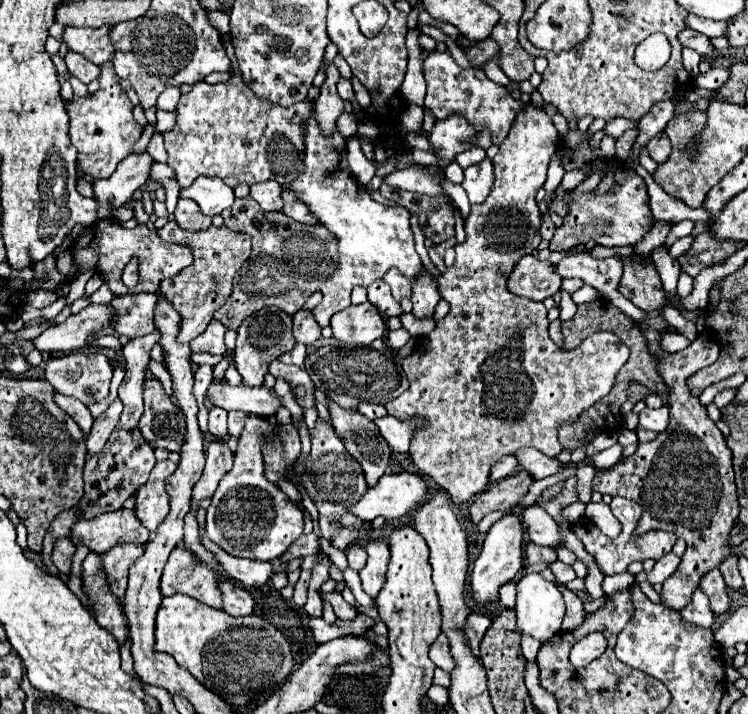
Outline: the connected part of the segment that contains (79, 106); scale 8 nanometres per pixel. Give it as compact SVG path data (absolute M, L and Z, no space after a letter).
M112 64L100 68L100 90L88 96L72 96L66 102L70 138L78 150L78 168L92 178L106 178L118 164L118 138L140 138L142 126L132 118L132 102L118 84Z

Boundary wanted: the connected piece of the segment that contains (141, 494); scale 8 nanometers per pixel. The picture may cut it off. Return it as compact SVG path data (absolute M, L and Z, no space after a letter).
M172 460L158 462L152 472L148 482L138 490L138 500L136 500L136 512L142 524L154 532L162 520L166 520L170 512L170 498L166 492L166 478L172 476L176 470Z

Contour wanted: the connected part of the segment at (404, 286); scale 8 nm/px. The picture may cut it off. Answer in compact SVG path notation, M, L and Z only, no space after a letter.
M390 270L382 280L390 286L392 296L394 296L394 300L396 300L396 302L400 302L400 300L404 300L404 298L410 298L410 296L412 296L412 284L410 284L404 276L398 276L398 272Z

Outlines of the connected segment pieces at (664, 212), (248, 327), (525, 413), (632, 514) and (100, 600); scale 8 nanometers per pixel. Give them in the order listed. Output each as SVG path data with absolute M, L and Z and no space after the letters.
M638 163L636 166L636 172L646 180L648 184L648 196L650 196L650 208L652 208L652 214L656 220L666 220L670 224L676 224L680 220L692 220L692 222L698 222L698 220L706 220L706 212L702 212L702 208L690 208L686 206L682 200L666 194L660 184L654 182L654 178L644 170L644 168Z
M266 308L266 310L258 310L252 316L248 316L238 328L238 340L234 348L236 370L242 374L244 386L262 386L264 376L268 372L268 362L276 360L284 352L290 352L294 344L296 340L292 336L292 316L290 314L284 314L276 308Z
M526 104L524 106L524 112L514 120L506 140L500 144L500 150L498 154L494 156L492 164L494 164L494 186L492 186L492 192L488 194L486 202L482 204L474 204L470 214L466 216L466 222L464 222L464 230L466 230L466 242L456 246L456 262L452 268L448 268L440 280L438 280L438 290L440 290L440 296L450 304L450 312L444 320L438 320L438 326L434 332L426 334L418 344L416 344L416 350L402 362L402 368L406 372L406 378L410 382L408 390L402 392L398 398L390 400L384 408L388 410L390 416L398 418L400 422L408 422L408 420L414 420L414 418L422 418L426 422L424 428L416 428L414 434L412 434L412 442L410 442L410 456L414 460L414 464L420 468L420 472L424 472L426 476L430 476L438 486L442 486L452 502L456 504L462 504L462 502L468 502L474 494L480 494L488 484L490 484L490 470L492 466L506 454L516 454L518 448L526 448L526 446L534 446L538 448L540 452L544 452L546 456L552 456L556 458L560 452L562 452L562 446L560 446L560 440L558 440L558 424L562 422L574 422L582 410L590 408L594 402L598 402L602 396L606 396L610 392L610 388L614 386L614 378L616 378L616 372L622 368L622 364L628 360L628 346L618 340L616 334L612 332L598 332L596 338L586 338L584 344L580 344L576 350L570 350L570 352L562 352L550 338L548 334L548 326L550 326L550 320L548 320L548 310L544 308L544 304L540 302L534 302L534 300L528 300L528 298L520 298L516 294L512 294L506 286L508 282L508 276L510 272L514 270L516 262L524 256L524 254L532 254L538 244L540 244L540 224L542 224L542 212L536 204L536 192L544 186L546 182L546 170L548 170L548 162L550 162L550 154L558 148L558 132L554 128L554 124L550 122L550 118L546 116L544 110L536 110L532 104Z
M612 498L612 512L614 516L620 520L622 524L622 532L616 536L616 538L608 538L600 532L598 526L594 526L588 518L580 518L572 524L572 532L580 538L580 542L584 544L584 548L594 556L596 564L600 566L600 570L606 574L606 576L612 576L612 574L620 574L620 572L626 572L628 564L632 562L644 562L648 558L654 558L654 560L660 560L662 556L666 556L672 546L676 544L676 534L670 534L670 532L664 532L664 530L650 530L646 534L636 534L636 528L638 528L638 520L640 520L640 512L642 508L638 508L634 502L626 500L626 498Z
M90 552L82 564L82 592L88 596L96 622L106 628L120 646L128 640L128 620L120 598L110 590L110 580L102 568L102 554Z

